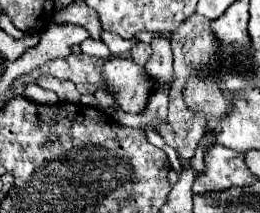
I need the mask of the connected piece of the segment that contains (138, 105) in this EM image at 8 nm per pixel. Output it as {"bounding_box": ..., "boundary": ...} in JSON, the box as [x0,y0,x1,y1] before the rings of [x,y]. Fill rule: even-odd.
{"bounding_box":[103,57,151,113],"boundary":[[[111,57],[103,65],[103,75],[123,111],[141,113],[145,109],[151,83],[139,65],[125,57]]]}

